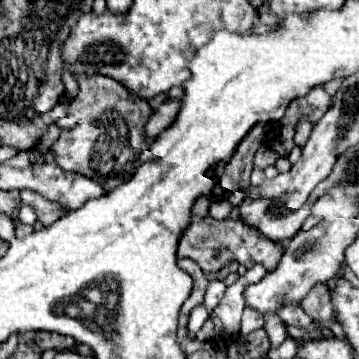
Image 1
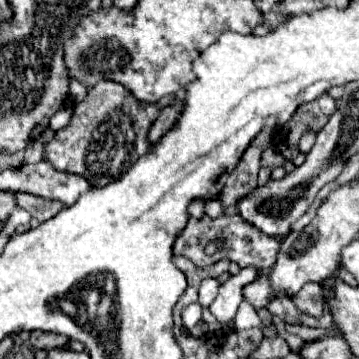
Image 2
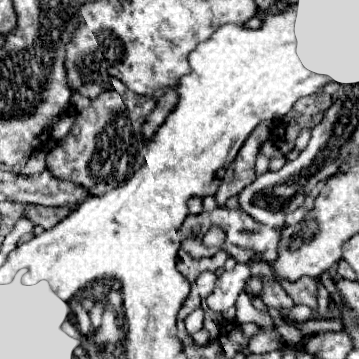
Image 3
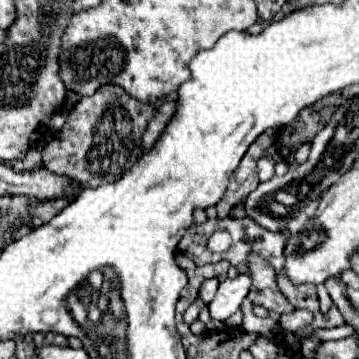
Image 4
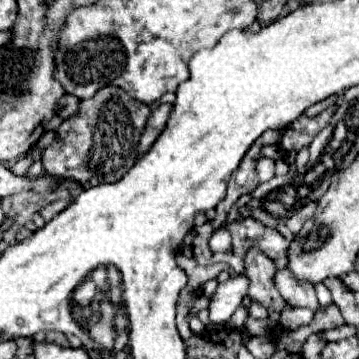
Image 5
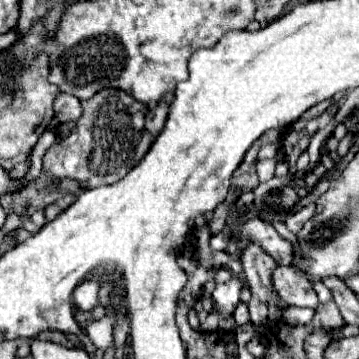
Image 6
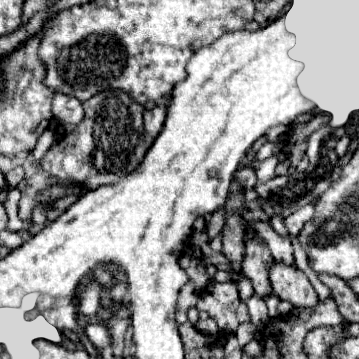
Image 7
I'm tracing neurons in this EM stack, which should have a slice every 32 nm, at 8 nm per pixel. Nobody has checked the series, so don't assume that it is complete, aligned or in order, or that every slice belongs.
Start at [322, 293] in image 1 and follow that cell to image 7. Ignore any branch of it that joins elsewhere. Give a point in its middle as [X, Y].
[289, 284]

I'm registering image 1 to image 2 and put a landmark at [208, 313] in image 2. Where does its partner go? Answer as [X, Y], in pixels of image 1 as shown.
[214, 315]

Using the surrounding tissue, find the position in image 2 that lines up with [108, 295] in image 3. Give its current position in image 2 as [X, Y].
[105, 288]

